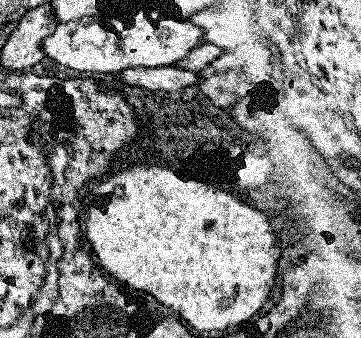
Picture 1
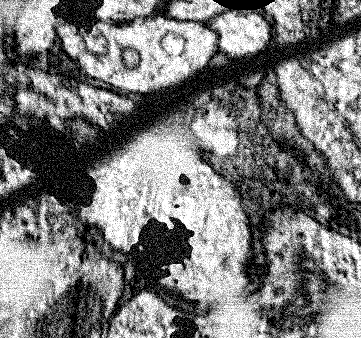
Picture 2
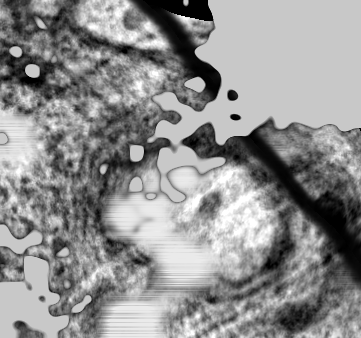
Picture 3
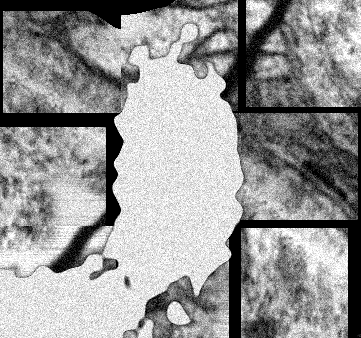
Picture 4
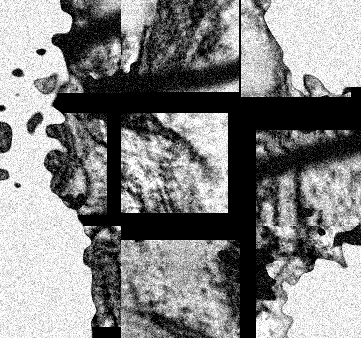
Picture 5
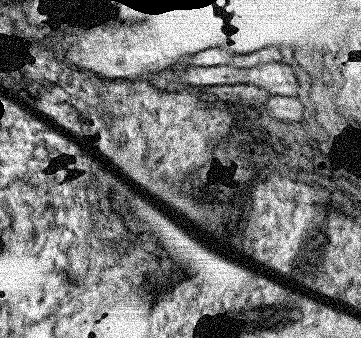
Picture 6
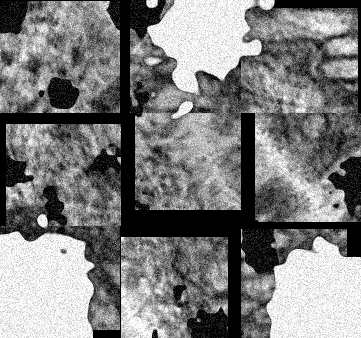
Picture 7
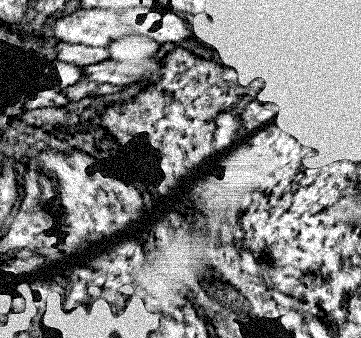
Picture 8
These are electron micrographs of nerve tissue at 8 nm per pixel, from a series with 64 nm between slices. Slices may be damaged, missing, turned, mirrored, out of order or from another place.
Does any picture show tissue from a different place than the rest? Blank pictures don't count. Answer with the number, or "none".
5

